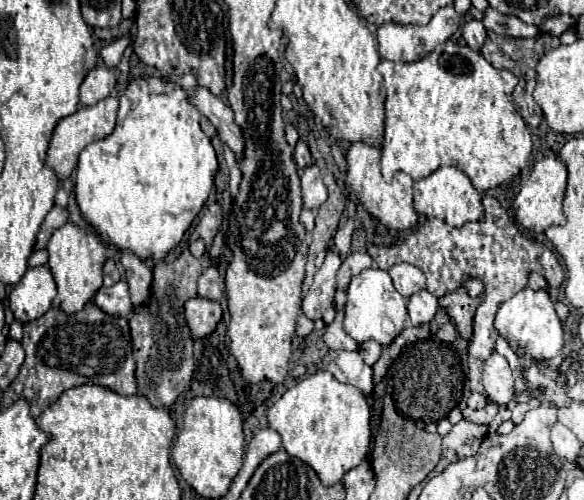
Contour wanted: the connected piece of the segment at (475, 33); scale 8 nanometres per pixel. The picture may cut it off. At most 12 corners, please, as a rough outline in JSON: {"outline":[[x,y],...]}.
{"outline":[[468,21],[462,37],[470,49],[480,51],[486,29],[482,21]]}

